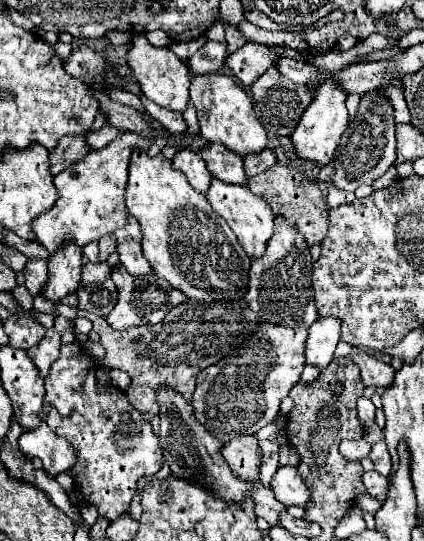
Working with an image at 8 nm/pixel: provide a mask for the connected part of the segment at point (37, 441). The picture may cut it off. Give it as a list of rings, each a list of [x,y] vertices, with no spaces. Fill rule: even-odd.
[[[40,423],[34,431],[22,433],[18,445],[28,457],[40,457],[42,467],[50,477],[58,477],[74,467],[74,447],[66,439],[54,435],[46,423]]]

